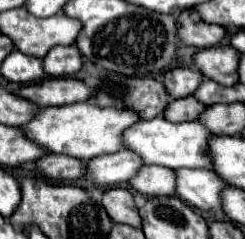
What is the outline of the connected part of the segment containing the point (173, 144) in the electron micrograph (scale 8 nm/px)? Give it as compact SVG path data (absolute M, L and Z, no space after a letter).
M154 117L150 121L138 121L124 131L124 145L126 149L136 151L146 165L162 165L168 169L212 169L210 157L210 139L216 137L206 129L200 121L188 123L170 123L164 117Z

